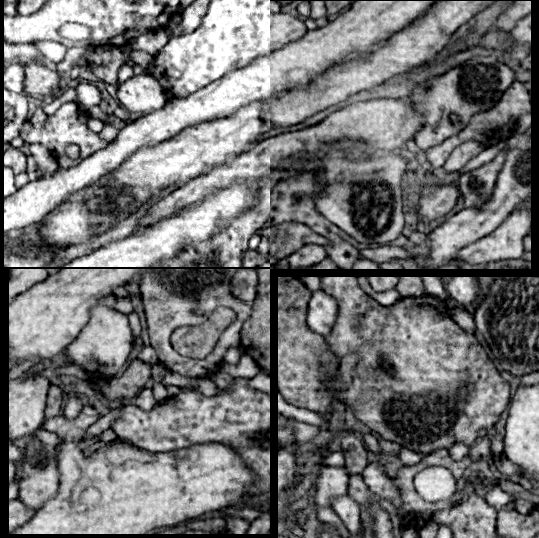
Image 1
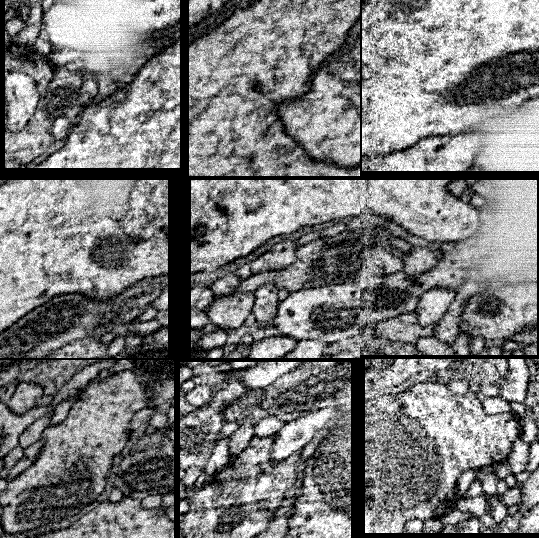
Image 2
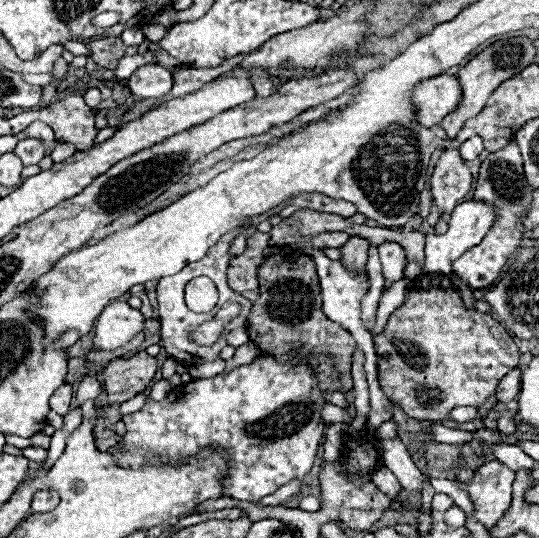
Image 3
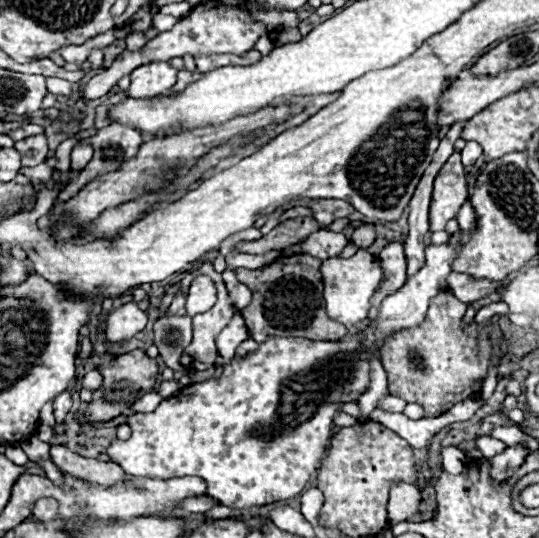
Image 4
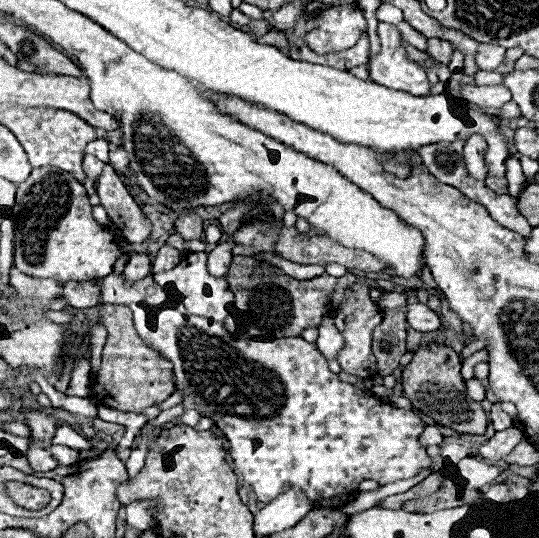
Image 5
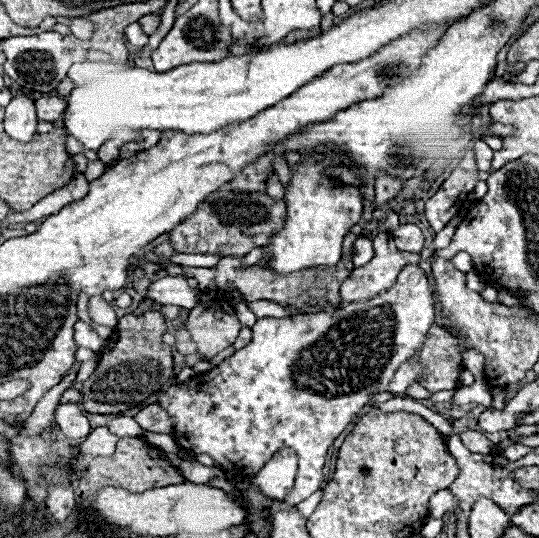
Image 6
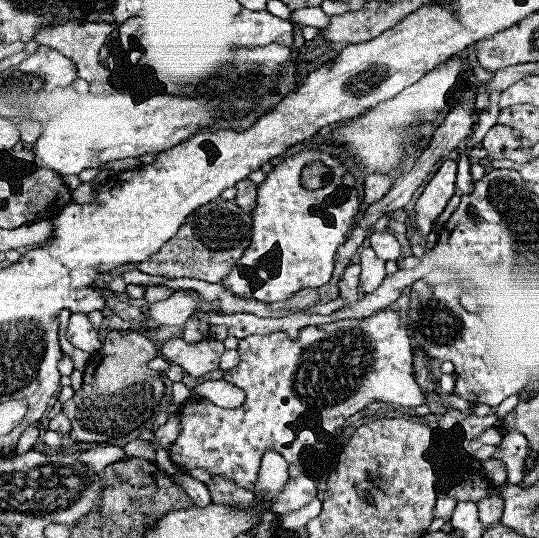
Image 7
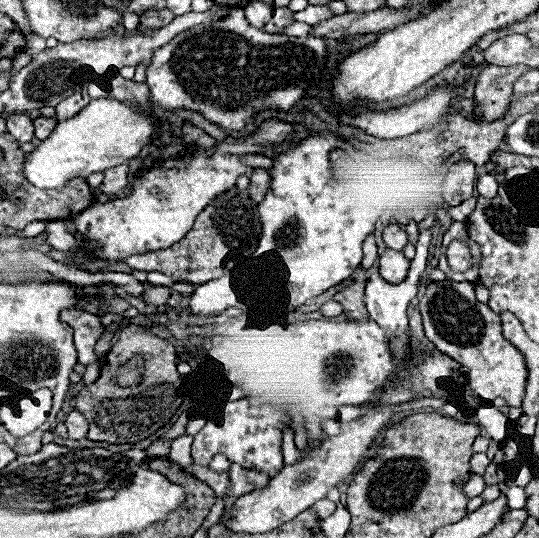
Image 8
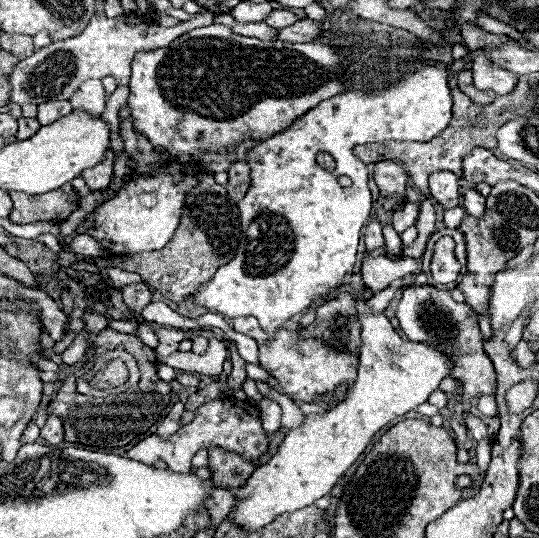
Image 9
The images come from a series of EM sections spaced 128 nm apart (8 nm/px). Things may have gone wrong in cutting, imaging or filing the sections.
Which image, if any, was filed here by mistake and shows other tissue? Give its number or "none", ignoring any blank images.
2

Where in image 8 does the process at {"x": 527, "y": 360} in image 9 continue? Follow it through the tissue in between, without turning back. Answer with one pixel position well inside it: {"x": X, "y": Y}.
{"x": 515, "y": 229}

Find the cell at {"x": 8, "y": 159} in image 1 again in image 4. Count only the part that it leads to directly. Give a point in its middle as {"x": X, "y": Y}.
{"x": 34, "y": 151}

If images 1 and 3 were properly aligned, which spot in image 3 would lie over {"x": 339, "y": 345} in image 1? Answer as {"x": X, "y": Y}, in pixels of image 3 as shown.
{"x": 347, "y": 321}

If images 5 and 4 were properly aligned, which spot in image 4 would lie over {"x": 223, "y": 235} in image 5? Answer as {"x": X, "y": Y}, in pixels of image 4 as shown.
{"x": 336, "y": 231}

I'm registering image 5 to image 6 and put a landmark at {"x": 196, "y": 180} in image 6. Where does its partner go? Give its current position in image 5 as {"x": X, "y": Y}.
{"x": 382, "y": 204}

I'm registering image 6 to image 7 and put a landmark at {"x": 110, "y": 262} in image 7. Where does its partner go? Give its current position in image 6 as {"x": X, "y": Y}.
{"x": 127, "y": 240}

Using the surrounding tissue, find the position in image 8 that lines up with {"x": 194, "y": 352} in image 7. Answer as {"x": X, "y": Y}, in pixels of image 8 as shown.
{"x": 212, "y": 349}

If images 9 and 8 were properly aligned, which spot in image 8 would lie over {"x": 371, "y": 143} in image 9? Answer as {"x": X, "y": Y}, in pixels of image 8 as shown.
{"x": 387, "y": 138}

